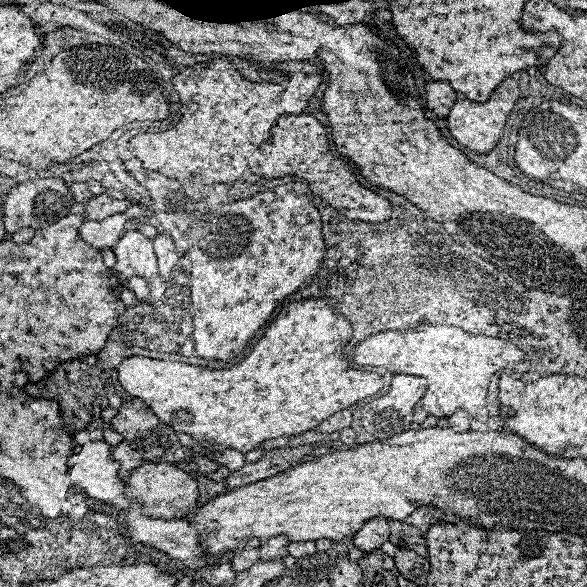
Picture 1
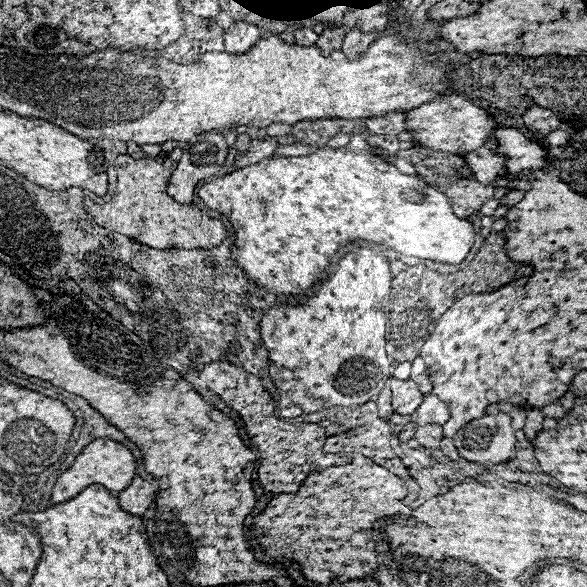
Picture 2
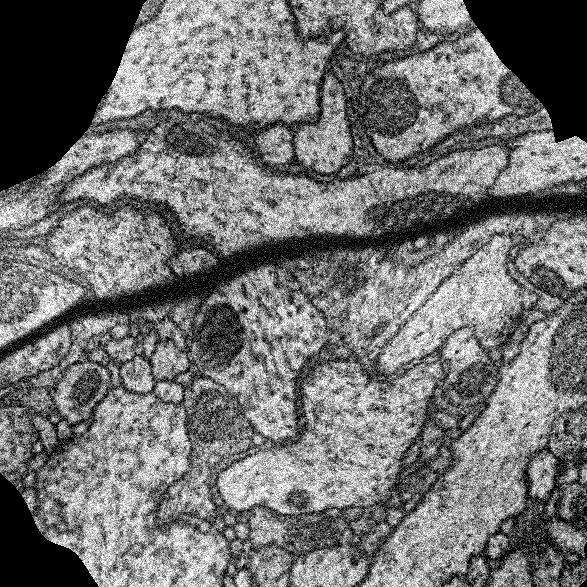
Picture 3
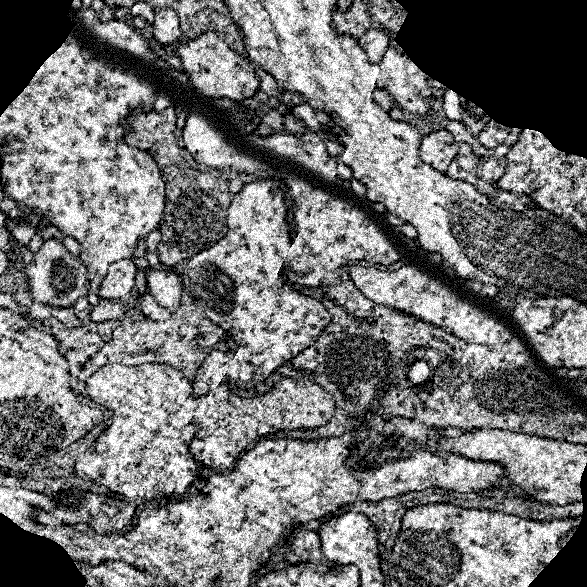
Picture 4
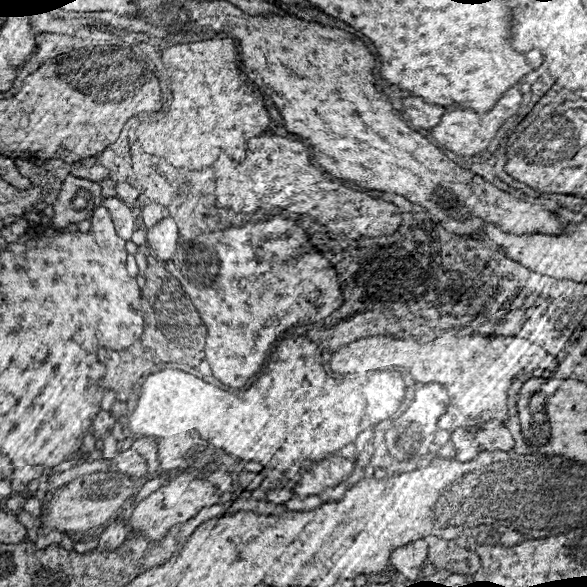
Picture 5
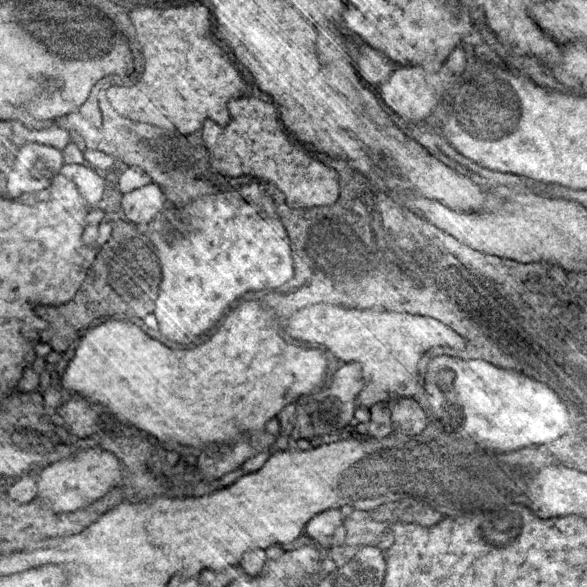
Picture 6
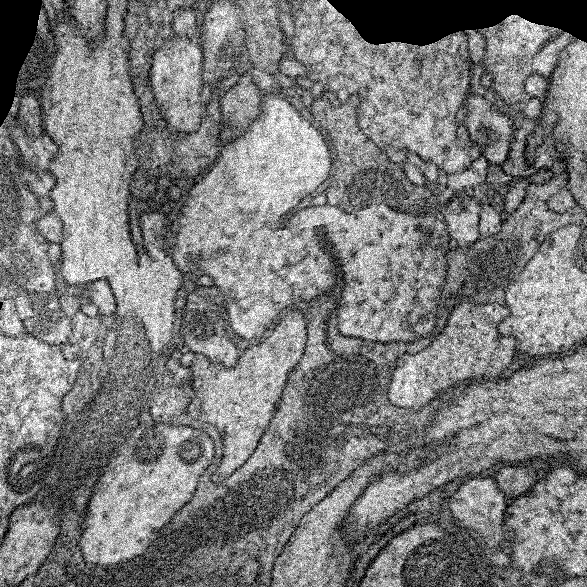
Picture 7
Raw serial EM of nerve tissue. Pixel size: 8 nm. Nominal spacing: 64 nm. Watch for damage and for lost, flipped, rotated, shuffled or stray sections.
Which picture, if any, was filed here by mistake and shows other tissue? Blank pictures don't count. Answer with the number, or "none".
none

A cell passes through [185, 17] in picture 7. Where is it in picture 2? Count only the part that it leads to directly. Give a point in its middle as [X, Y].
[540, 119]

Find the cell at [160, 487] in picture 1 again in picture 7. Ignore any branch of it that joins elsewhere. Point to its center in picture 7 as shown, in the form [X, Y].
[175, 74]

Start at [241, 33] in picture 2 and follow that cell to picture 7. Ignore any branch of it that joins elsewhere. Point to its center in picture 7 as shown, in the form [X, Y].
[100, 293]

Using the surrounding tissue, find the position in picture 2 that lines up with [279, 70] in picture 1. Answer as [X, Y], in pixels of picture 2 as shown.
[260, 572]

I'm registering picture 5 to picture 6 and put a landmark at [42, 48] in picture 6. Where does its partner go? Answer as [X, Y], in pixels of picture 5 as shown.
[80, 97]

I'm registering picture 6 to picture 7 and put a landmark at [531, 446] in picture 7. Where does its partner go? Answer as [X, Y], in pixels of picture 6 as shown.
[332, 55]

